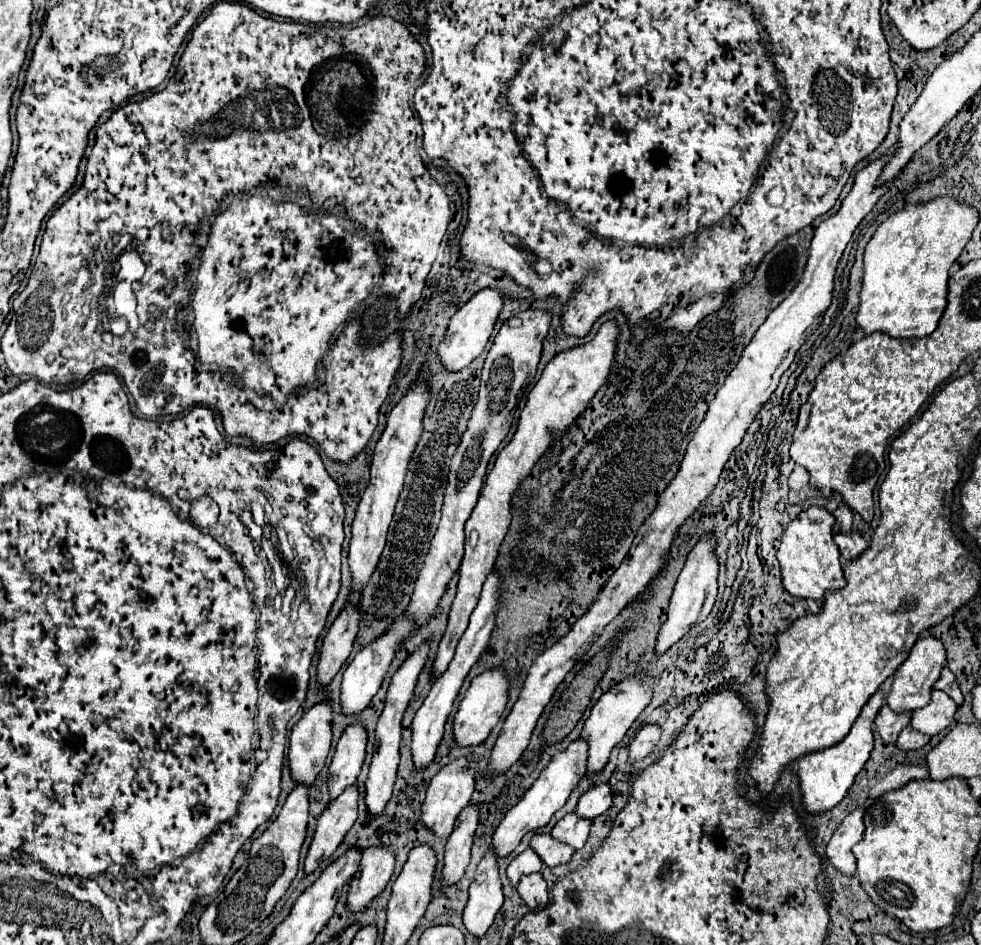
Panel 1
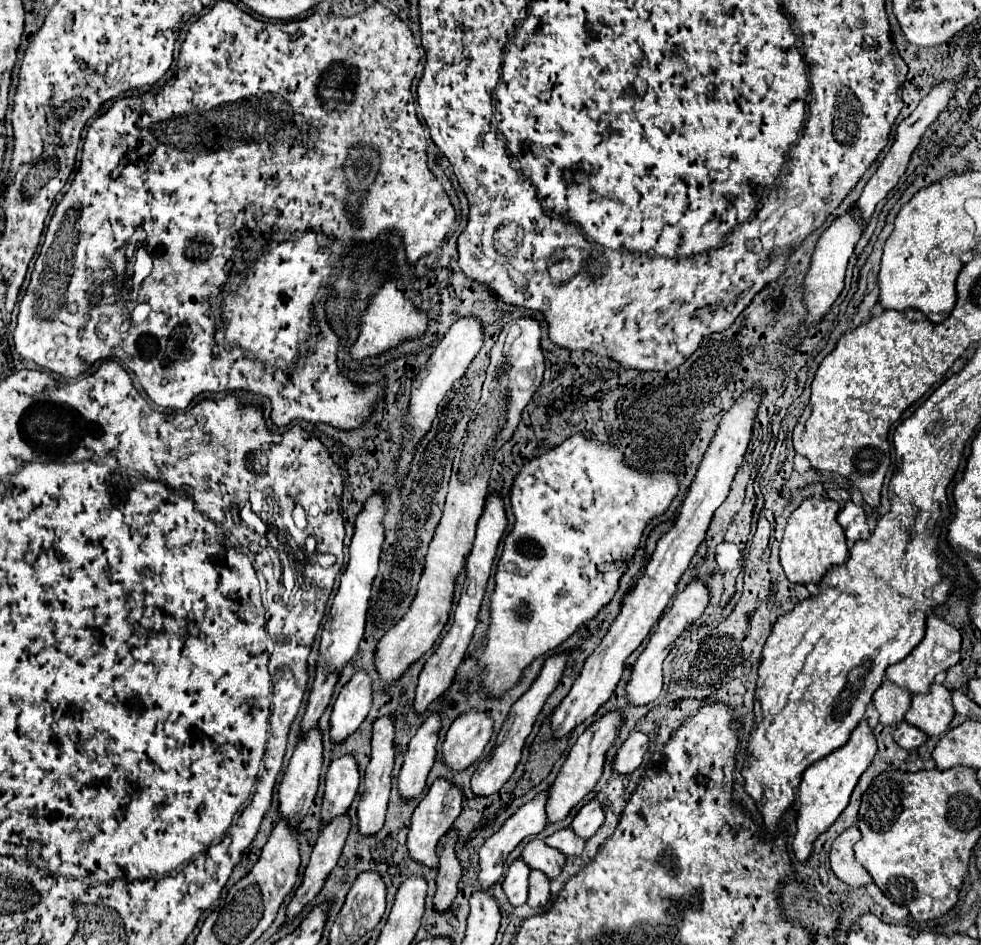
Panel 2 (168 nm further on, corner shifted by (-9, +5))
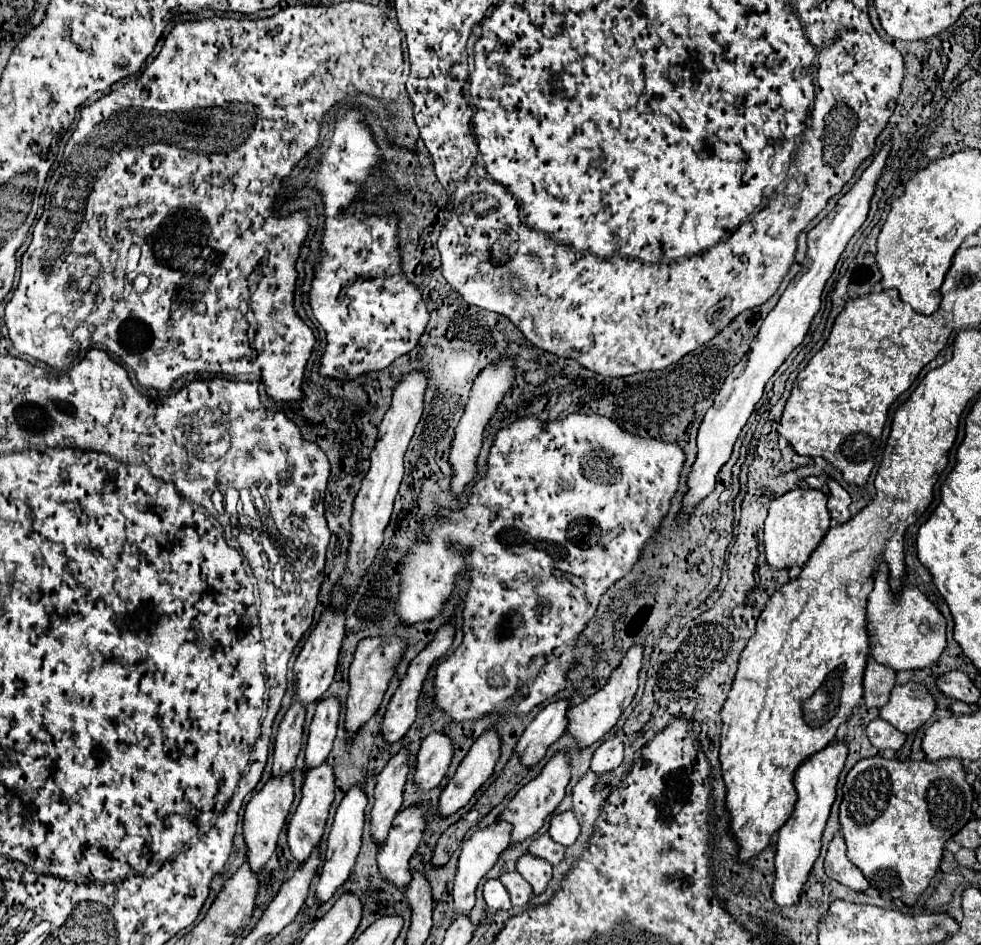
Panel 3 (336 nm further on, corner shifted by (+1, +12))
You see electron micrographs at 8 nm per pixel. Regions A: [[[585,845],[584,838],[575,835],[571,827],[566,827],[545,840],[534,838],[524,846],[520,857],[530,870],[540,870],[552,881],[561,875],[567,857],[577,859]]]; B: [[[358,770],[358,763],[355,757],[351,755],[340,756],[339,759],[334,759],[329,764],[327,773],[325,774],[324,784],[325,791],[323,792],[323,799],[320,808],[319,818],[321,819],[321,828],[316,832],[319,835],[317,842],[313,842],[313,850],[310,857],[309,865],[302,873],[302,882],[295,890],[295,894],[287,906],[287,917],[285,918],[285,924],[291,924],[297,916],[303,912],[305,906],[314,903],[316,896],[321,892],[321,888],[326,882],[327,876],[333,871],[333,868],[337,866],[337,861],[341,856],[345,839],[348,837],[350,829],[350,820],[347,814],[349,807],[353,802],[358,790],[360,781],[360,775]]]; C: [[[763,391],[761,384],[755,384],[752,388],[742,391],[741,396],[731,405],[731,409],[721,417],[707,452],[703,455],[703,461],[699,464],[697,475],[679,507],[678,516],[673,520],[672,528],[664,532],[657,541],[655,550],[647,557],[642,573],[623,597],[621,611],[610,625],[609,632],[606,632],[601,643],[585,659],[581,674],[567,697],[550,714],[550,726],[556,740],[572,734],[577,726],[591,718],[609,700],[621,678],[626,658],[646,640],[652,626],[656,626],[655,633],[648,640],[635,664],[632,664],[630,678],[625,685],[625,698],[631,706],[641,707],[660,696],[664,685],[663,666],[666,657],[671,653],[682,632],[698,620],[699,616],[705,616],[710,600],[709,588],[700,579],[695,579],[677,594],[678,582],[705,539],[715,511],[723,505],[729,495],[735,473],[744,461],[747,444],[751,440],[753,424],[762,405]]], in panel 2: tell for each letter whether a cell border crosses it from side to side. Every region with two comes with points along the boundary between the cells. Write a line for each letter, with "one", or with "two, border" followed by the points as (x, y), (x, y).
A: two, border (544, 840), (547, 845), (557, 849), (566, 857)
B: two, border (346, 813), (335, 817), (320, 829)
C: two, border (676, 593), (665, 609), (655, 625)

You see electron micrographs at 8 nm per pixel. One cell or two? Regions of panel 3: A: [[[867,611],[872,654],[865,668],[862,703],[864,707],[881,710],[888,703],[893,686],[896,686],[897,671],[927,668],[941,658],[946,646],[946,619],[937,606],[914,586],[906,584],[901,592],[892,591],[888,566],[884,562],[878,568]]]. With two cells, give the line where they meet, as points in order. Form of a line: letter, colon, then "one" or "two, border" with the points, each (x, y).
A: two, border (871, 658), (883, 665), (895, 672)

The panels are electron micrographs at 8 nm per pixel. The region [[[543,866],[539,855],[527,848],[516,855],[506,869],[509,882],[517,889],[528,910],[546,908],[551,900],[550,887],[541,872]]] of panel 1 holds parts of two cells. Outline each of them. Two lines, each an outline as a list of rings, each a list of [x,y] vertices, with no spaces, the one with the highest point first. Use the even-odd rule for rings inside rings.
[[[531,848],[522,851],[520,855],[516,855],[514,860],[508,865],[506,874],[509,882],[513,887],[517,887],[519,880],[526,875],[531,875],[536,872],[541,872],[544,864],[539,855],[535,854]]]
[[[542,872],[523,876],[515,889],[528,910],[546,908],[551,900],[550,887]]]

